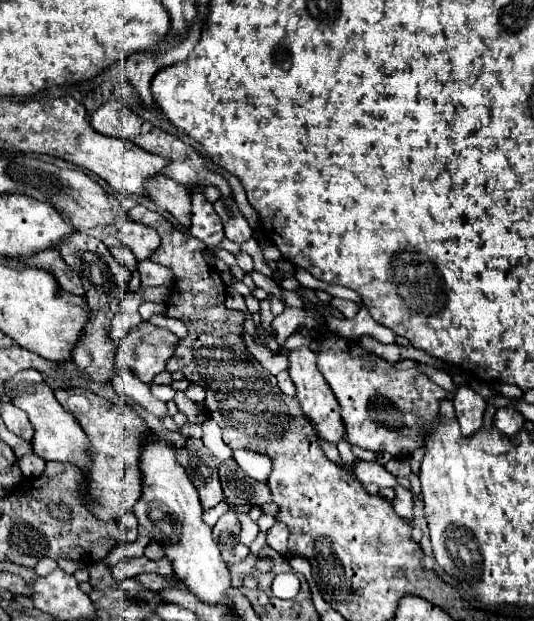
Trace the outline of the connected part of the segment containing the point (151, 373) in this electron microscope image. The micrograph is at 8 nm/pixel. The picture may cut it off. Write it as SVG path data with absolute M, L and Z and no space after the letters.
M140 322L120 342L116 368L126 368L138 380L148 384L156 374L166 370L166 362L174 356L178 342L180 338L170 330Z

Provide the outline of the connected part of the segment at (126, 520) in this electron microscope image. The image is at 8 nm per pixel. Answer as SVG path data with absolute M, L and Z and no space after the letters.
M128 510L128 512L124 512L124 516L120 516L118 518L118 522L120 522L120 526L122 526L122 530L126 532L126 542L134 542L136 540L136 536L138 536L138 522L136 522L136 516L134 516L134 512L132 510Z

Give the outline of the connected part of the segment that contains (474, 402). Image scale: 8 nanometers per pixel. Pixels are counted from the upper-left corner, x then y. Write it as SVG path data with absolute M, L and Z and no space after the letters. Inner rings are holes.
M460 386L454 394L454 410L456 420L460 424L462 436L474 436L482 428L486 402L468 386Z

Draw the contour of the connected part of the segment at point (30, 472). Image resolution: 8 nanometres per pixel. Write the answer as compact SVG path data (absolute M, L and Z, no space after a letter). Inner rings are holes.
M36 454L22 456L22 458L18 460L18 464L20 464L22 474L28 476L28 478L36 478L36 476L40 476L40 474L44 472L44 466L46 466L46 462L44 462L40 456L36 456Z

